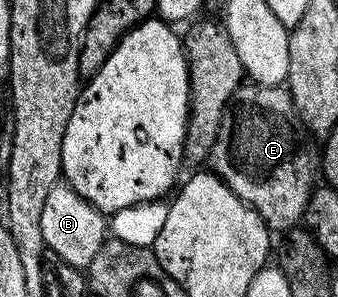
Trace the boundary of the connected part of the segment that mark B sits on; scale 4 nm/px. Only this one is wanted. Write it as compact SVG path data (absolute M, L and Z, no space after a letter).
M61 181L54 185L54 189L50 189L50 194L46 197L46 205L42 209L42 241L45 248L58 253L58 257L62 257L62 261L67 261L69 265L81 269L88 268L90 261L94 261L98 249L102 249L109 231L110 227L106 222L105 212L99 211L93 203L81 197L69 183Z

